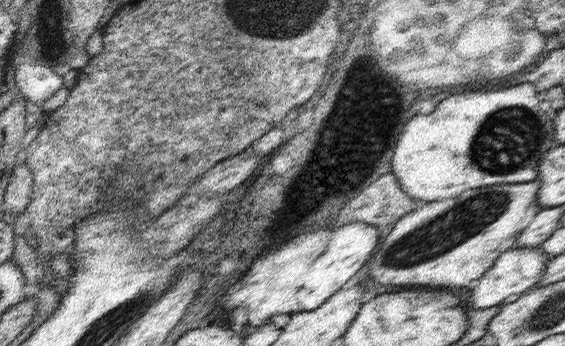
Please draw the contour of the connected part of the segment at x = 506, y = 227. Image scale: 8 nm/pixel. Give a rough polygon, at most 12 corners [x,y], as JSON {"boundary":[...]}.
{"boundary":[[541,180],[428,202],[372,254],[380,284],[480,280],[542,209]]}

